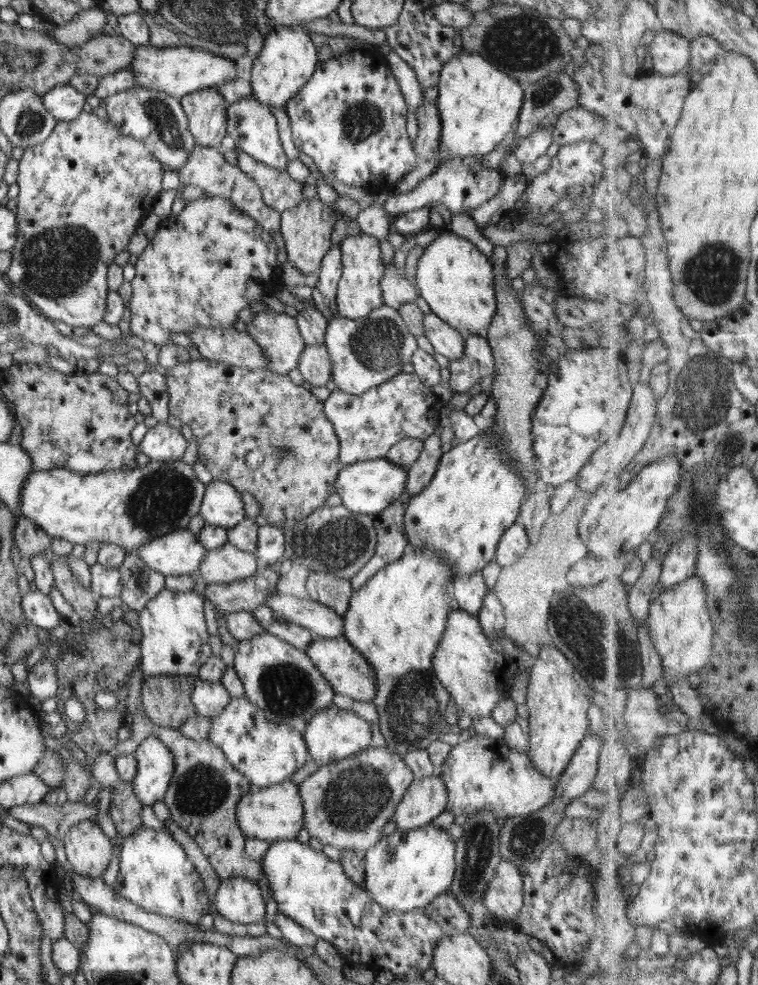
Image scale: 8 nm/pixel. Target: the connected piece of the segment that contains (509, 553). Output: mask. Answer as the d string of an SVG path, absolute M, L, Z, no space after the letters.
M519 516L515 524L508 528L496 547L496 562L501 566L515 563L524 556L529 549L528 534L524 528L522 516Z

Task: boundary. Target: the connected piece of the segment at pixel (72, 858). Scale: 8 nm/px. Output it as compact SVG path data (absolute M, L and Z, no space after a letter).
M92 819L66 829L64 840L72 872L86 878L102 877L113 856L113 842Z

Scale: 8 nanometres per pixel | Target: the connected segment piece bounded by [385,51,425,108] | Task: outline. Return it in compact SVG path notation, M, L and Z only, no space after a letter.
M393 51L385 58L391 73L396 77L401 88L401 93L404 95L405 101L411 107L418 108L425 97L422 95L422 89L417 81L414 71L406 62L402 61Z

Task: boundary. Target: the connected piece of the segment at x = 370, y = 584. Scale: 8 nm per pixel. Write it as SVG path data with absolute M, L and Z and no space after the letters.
M406 548L403 555L396 560L396 562L381 568L362 588L353 591L349 600L348 610L345 612L344 619L344 638L354 647L359 650L367 659L368 664L372 666L374 674L376 674L377 693L372 703L375 704L376 710L380 715L379 726L386 742L391 750L397 754L403 760L403 754L409 748L426 749L434 742L438 740L438 728L444 725L444 714L449 712L460 712L452 705L452 700L448 690L444 688L444 685L436 678L436 672L434 672L433 654L435 653L437 644L442 638L445 631L447 616L450 613L450 596L448 595L448 588L453 582L453 568L438 554L433 553L430 549L410 549Z

